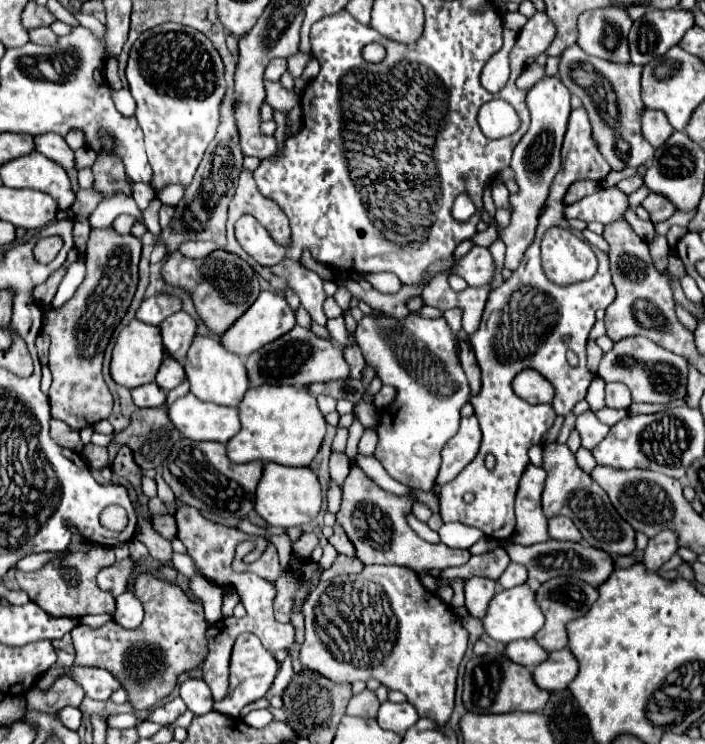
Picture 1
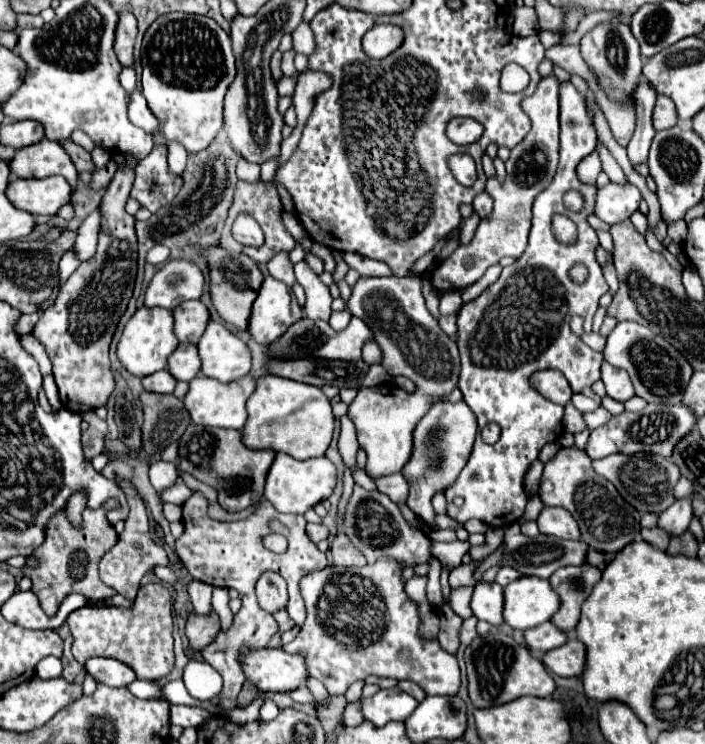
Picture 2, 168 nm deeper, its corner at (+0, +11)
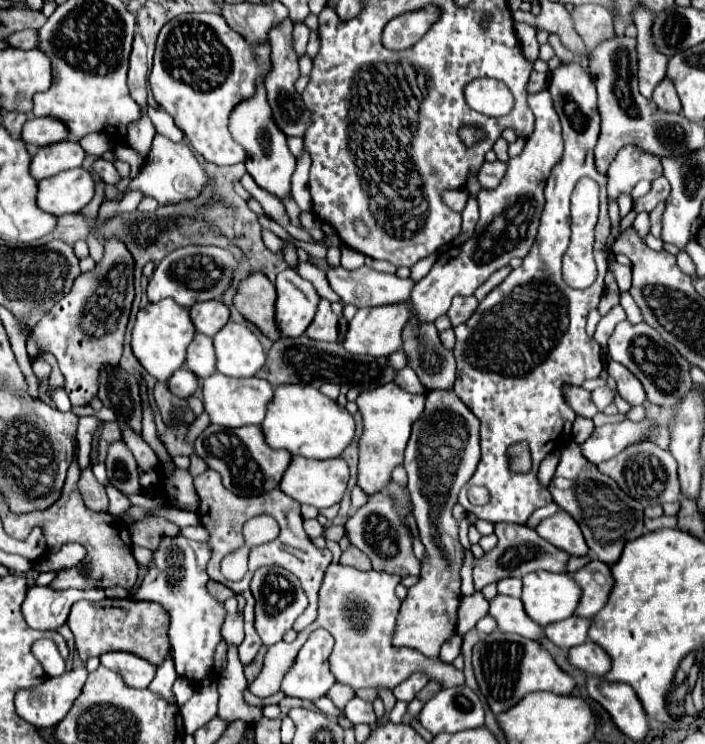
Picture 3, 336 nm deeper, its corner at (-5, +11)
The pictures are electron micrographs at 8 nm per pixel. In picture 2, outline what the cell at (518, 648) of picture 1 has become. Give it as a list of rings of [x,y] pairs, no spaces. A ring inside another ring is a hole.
[[[541,623],[541,625],[525,631],[525,645],[531,651],[547,653],[547,651],[563,645],[565,641],[567,641],[567,633],[559,631],[553,623]]]

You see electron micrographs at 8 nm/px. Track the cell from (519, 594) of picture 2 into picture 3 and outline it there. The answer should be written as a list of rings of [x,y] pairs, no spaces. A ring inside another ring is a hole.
[[[536,571],[524,577],[522,603],[526,613],[538,625],[550,625],[562,619],[568,619],[578,601],[582,597],[582,589],[568,573],[550,573]]]

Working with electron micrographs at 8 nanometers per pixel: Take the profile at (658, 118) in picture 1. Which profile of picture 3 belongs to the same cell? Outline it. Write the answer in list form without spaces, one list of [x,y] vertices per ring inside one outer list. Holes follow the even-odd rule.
[[[664,77],[660,81],[660,85],[652,93],[652,101],[662,111],[670,111],[670,113],[678,113],[680,111],[680,99],[676,95],[676,89],[674,89],[674,83],[670,81],[670,77]]]

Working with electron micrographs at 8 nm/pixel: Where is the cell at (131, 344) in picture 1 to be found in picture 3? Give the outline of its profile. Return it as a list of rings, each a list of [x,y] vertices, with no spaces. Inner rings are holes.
[[[164,299],[160,303],[148,303],[138,311],[134,329],[132,329],[132,351],[140,359],[142,367],[154,375],[158,381],[168,381],[174,371],[178,371],[186,361],[186,349],[194,339],[194,325],[190,311],[180,307],[174,299]]]

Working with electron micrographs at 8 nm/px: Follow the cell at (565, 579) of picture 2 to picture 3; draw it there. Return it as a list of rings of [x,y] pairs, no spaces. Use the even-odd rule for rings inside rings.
[[[592,559],[588,565],[584,565],[580,571],[574,573],[574,579],[578,579],[578,585],[582,587],[582,599],[574,615],[594,617],[608,603],[610,591],[614,587],[610,565]]]

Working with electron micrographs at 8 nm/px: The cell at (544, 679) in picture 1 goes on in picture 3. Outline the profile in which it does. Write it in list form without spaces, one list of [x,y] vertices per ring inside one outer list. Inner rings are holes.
[[[586,641],[586,643],[570,649],[570,663],[594,677],[604,677],[612,665],[610,655],[592,641]]]

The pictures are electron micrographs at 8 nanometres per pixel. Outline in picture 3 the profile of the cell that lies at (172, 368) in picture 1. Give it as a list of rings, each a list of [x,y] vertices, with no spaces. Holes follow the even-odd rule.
[[[196,335],[190,349],[188,349],[188,359],[186,367],[196,373],[200,379],[210,377],[216,371],[216,353],[212,345],[212,337],[206,335]]]

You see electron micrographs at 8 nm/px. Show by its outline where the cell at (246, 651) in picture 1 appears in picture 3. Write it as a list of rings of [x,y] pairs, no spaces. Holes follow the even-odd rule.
[[[316,629],[308,637],[304,647],[300,649],[296,665],[286,673],[286,677],[282,681],[282,691],[290,697],[308,699],[308,701],[316,701],[316,699],[324,697],[328,693],[328,689],[336,683],[336,679],[328,667],[328,657],[332,653],[332,647],[334,647],[334,637],[330,637],[330,633],[326,629]]]

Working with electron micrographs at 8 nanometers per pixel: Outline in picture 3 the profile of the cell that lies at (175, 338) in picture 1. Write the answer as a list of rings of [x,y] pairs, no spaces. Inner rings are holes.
[[[204,301],[190,307],[190,317],[198,333],[216,335],[230,319],[230,309],[220,301]]]

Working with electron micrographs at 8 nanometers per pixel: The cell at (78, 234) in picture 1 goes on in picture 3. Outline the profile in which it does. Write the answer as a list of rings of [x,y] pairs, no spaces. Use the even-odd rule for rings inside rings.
[[[72,141],[46,145],[46,147],[40,147],[38,153],[32,157],[30,173],[38,181],[46,177],[54,177],[60,171],[80,167],[84,161],[84,155],[86,155],[84,149]]]

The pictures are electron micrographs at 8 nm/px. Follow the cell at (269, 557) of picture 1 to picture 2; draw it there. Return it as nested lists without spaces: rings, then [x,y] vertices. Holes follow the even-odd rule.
[[[265,571],[259,577],[259,581],[255,585],[255,591],[257,591],[259,605],[269,613],[273,613],[277,609],[283,609],[287,605],[287,583],[275,571]]]

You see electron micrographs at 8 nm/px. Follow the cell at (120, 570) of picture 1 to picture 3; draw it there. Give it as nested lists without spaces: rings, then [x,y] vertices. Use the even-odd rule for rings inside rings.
[[[112,441],[106,455],[108,479],[124,493],[142,493],[138,483],[138,463],[124,441]]]

